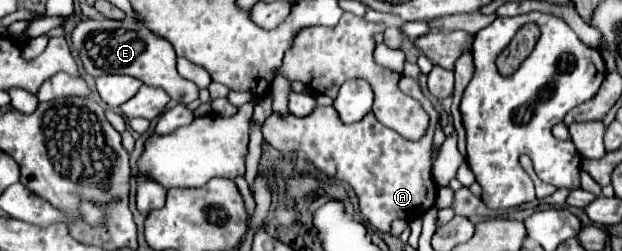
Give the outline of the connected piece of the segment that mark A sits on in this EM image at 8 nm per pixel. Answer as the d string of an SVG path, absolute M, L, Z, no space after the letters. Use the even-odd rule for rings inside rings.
M401 77L401 91L417 99L429 115L429 127L419 141L399 137L397 131L383 127L373 113L365 115L353 125L345 125L333 107L315 107L315 111L307 117L279 117L277 113L273 113L263 125L263 137L285 159L293 159L293 155L303 153L305 161L309 161L319 173L325 173L329 179L351 185L359 199L359 209L363 217L375 229L387 233L391 221L411 221L415 217L421 217L429 207L435 205L431 157L437 111L431 101L421 93L419 83L411 77Z

